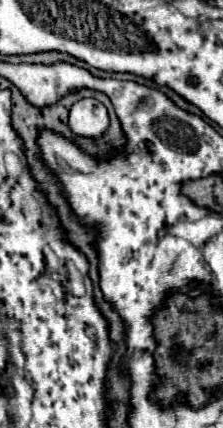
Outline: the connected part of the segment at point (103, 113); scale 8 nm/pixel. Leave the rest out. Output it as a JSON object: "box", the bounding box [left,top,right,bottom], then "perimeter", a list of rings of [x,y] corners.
{"box":[69,98,109,138],"perimeter":[[[81,98],[77,104],[73,104],[69,114],[69,126],[79,136],[97,138],[101,136],[109,126],[109,116],[105,106],[95,98]]]}

